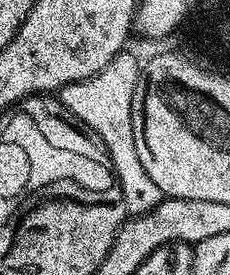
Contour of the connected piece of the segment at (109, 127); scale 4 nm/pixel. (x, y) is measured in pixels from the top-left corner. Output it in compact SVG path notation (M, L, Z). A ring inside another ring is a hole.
M124 50L112 58L107 67L95 76L67 83L59 91L61 102L77 117L88 131L91 131L109 153L110 166L121 190L125 211L132 217L146 214L157 207L164 197L155 180L151 180L147 170L139 160L137 128L131 118L135 90L141 80L141 63Z

